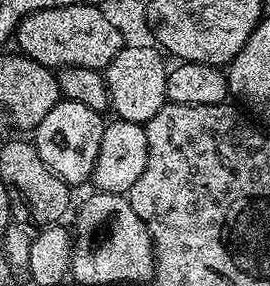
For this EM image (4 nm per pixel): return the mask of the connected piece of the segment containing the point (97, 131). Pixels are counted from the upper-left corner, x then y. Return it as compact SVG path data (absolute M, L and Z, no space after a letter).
M60 99L44 120L33 130L33 143L37 154L41 154L41 162L57 174L69 186L88 183L91 180L91 168L95 165L97 150L101 150L101 138L105 127L104 117L100 113L89 110L89 106L81 106L81 102Z

